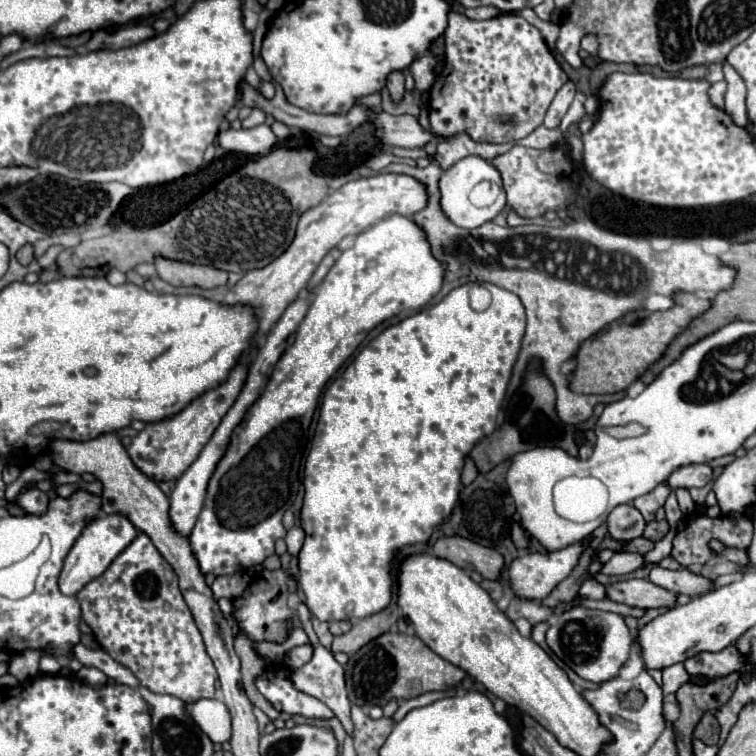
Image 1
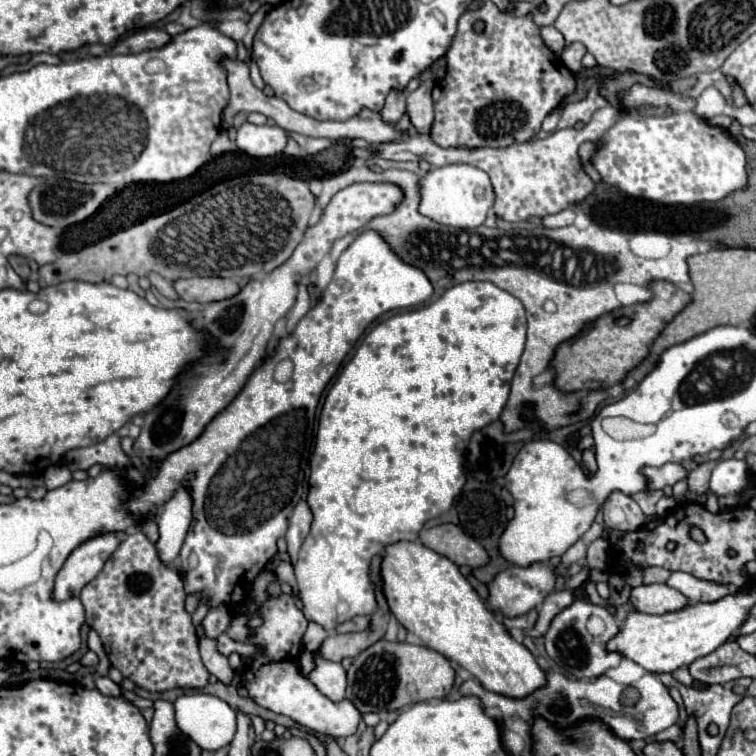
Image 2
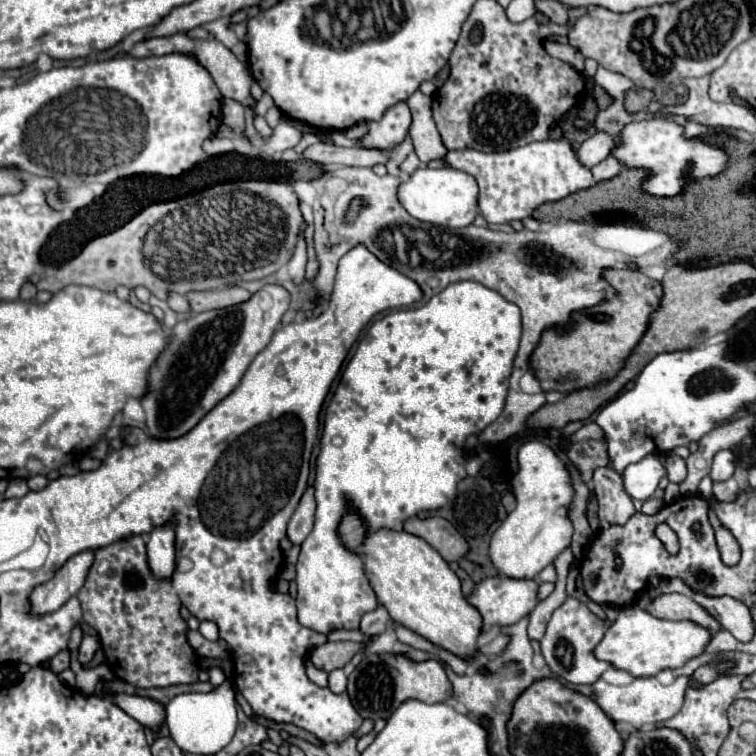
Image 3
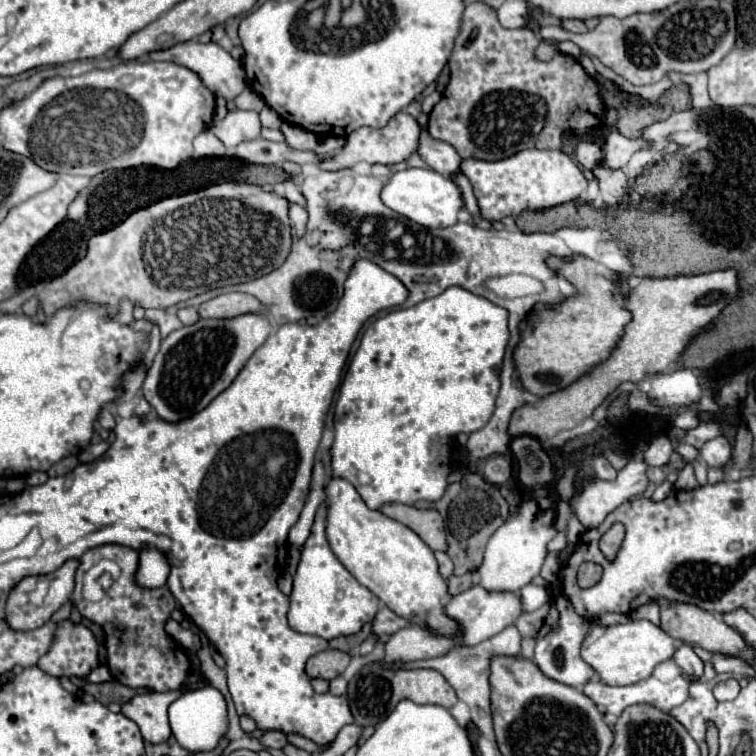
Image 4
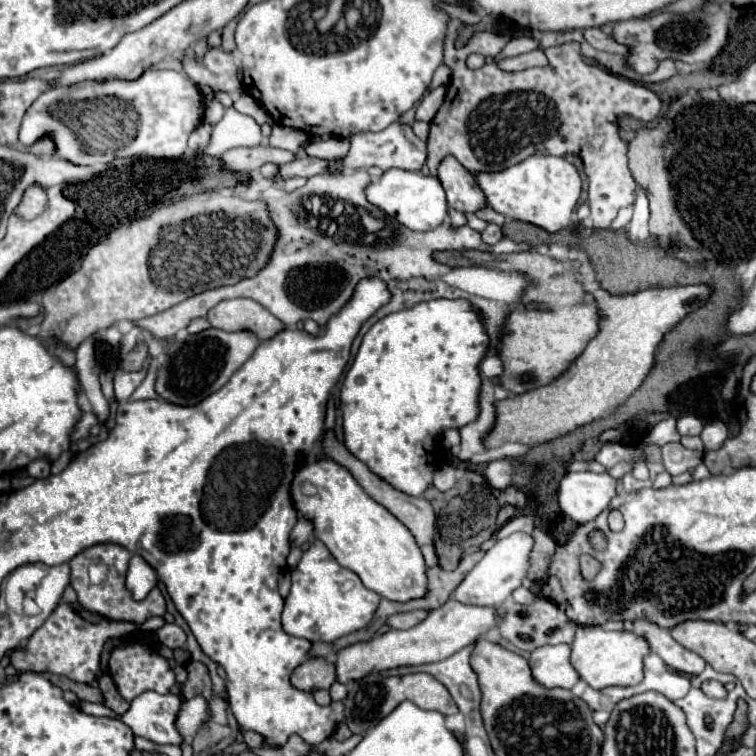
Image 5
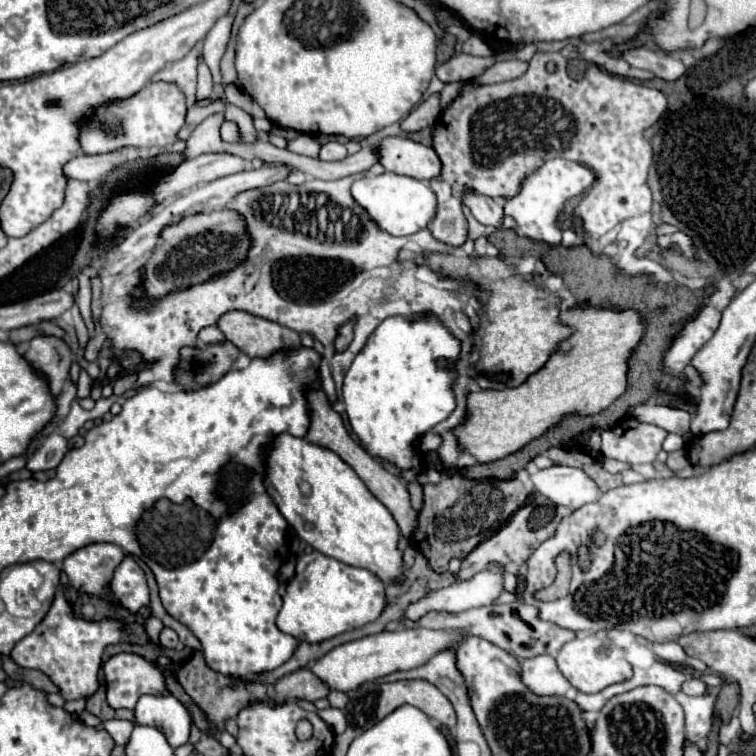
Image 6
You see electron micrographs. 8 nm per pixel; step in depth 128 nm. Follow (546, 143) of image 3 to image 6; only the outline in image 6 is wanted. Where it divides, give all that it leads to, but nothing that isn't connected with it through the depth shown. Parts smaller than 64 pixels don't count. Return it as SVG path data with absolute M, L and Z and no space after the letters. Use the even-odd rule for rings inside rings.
M552 158L546 160L534 174L522 180L522 186L514 198L502 198L502 208L506 216L512 216L516 220L522 236L532 236L534 240L558 244L562 240L562 228L556 222L562 218L564 206L572 198L580 196L592 182L594 182L594 172L590 168L580 166L572 160Z

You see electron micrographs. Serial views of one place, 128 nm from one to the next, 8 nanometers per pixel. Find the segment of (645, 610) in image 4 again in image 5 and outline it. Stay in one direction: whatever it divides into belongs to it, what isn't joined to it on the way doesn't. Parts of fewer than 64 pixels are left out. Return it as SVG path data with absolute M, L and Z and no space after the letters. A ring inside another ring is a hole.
M640 618L634 620L634 632L646 636L650 648L674 670L682 670L682 672L690 672L690 674L698 674L702 672L702 664L700 664L700 656L688 652L686 648L682 648L666 628L660 628L658 624Z

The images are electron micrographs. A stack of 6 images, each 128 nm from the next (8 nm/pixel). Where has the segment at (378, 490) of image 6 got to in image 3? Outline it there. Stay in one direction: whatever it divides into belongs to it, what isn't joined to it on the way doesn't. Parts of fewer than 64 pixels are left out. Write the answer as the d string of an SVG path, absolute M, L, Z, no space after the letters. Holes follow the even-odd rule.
M440 516L434 518L410 518L404 524L404 530L426 540L434 550L440 552L440 556L446 562L458 562L460 558L464 558L470 552L470 546L466 542L466 538L452 528L452 524Z

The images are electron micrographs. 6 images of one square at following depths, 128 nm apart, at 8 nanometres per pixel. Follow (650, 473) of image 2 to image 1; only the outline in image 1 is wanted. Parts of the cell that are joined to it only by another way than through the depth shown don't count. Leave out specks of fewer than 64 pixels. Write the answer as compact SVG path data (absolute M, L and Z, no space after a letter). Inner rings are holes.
M690 464L684 468L678 468L670 478L668 484L670 488L702 488L712 480L712 472L714 468L710 464Z

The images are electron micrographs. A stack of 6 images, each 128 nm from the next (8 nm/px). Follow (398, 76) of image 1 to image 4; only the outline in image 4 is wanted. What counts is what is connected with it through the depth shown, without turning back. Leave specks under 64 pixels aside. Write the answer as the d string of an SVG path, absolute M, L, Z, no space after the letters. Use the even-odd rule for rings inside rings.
M400 110L396 116L390 118L390 122L384 128L370 128L370 126L362 126L358 130L354 130L348 136L348 142L342 150L336 150L332 156L322 160L322 168L324 170L340 170L340 168L350 168L358 162L368 162L368 164L398 164L402 160L408 160L408 156L412 152L416 152L416 144L418 144L418 136L420 136L420 126L416 122L416 118L412 118L406 110Z

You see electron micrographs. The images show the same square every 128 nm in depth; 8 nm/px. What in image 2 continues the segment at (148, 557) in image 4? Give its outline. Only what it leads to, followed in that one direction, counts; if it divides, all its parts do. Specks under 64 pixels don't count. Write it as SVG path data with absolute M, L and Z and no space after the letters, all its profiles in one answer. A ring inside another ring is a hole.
M178 488L174 496L158 508L160 540L156 544L164 564L172 564L180 554L182 542L192 524L192 496L188 488Z

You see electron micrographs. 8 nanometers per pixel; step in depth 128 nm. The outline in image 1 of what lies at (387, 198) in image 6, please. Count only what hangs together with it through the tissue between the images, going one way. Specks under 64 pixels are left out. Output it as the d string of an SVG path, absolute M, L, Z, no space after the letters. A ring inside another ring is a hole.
M466 156L456 162L452 168L444 170L440 178L440 192L442 192L442 208L444 214L460 228L478 228L484 222L494 220L506 206L506 192L502 186L500 172L482 156Z

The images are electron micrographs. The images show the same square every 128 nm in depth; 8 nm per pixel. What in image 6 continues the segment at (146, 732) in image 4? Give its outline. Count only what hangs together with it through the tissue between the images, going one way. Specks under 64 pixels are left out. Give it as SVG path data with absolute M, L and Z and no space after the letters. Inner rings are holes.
M172 694L142 696L134 708L134 724L158 728L172 748L188 742L190 714Z

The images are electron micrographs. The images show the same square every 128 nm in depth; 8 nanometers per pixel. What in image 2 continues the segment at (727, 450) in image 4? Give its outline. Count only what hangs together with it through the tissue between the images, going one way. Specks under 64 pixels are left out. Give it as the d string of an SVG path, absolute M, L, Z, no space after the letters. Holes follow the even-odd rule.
M720 460L712 470L710 492L714 496L730 496L740 494L748 486L748 464L746 460Z

